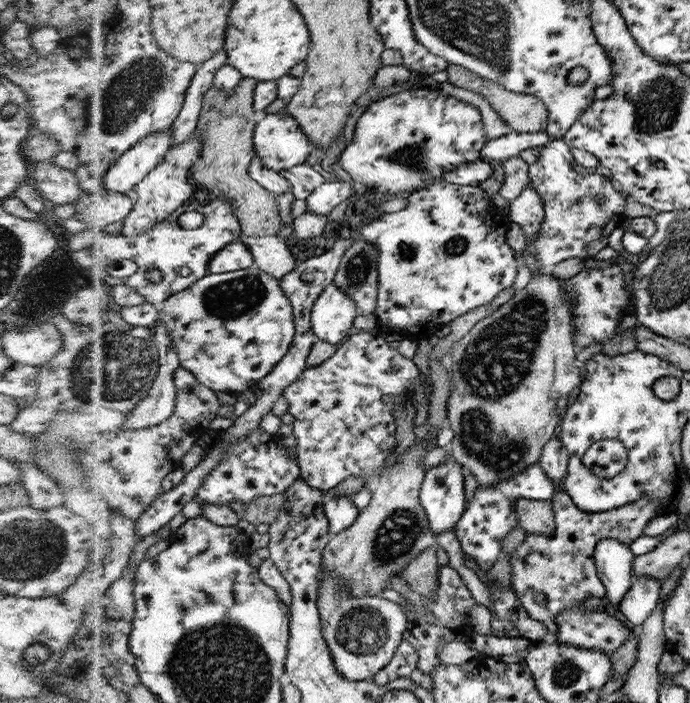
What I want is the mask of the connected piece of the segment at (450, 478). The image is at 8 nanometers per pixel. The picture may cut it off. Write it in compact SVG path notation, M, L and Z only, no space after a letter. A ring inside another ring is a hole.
M447 460L424 475L419 500L432 533L438 535L442 531L449 531L467 511L465 473L466 468Z

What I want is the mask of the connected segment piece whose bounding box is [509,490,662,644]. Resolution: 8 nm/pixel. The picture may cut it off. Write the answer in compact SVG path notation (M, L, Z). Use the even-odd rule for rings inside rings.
M558 490L549 502L554 512L556 531L552 535L534 535L526 533L526 539L510 555L512 567L513 591L533 619L542 622L549 628L546 644L554 644L557 635L556 616L568 608L576 608L586 601L586 594L602 598L607 589L598 575L595 564L595 550L600 540L612 538L620 544L630 545L639 539L642 531L652 518L662 512L662 503L652 502L650 498L636 500L623 507L608 512L583 512L575 505L563 490ZM536 594L544 594L546 606L536 604Z

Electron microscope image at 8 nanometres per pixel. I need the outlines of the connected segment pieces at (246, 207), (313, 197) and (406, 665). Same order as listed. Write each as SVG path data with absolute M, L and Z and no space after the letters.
M244 79L232 92L216 87L208 91L197 130L198 139L204 143L200 160L191 173L199 186L211 190L216 196L227 196L235 200L237 215L247 235L263 237L280 234L286 224L277 194L264 188L251 174L251 166L258 155L255 133L262 117L255 107L255 90L260 81Z
M329 178L324 186L318 187L308 198L308 210L328 216L340 202L353 195L352 185L343 180Z
M407 640L399 644L394 658L374 676L376 684L388 684L393 680L408 677L418 667L419 651Z

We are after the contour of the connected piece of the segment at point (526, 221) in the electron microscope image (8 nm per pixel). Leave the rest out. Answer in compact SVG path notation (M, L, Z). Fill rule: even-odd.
M529 184L509 205L509 218L522 229L526 240L537 236L545 219L545 208L539 193Z

